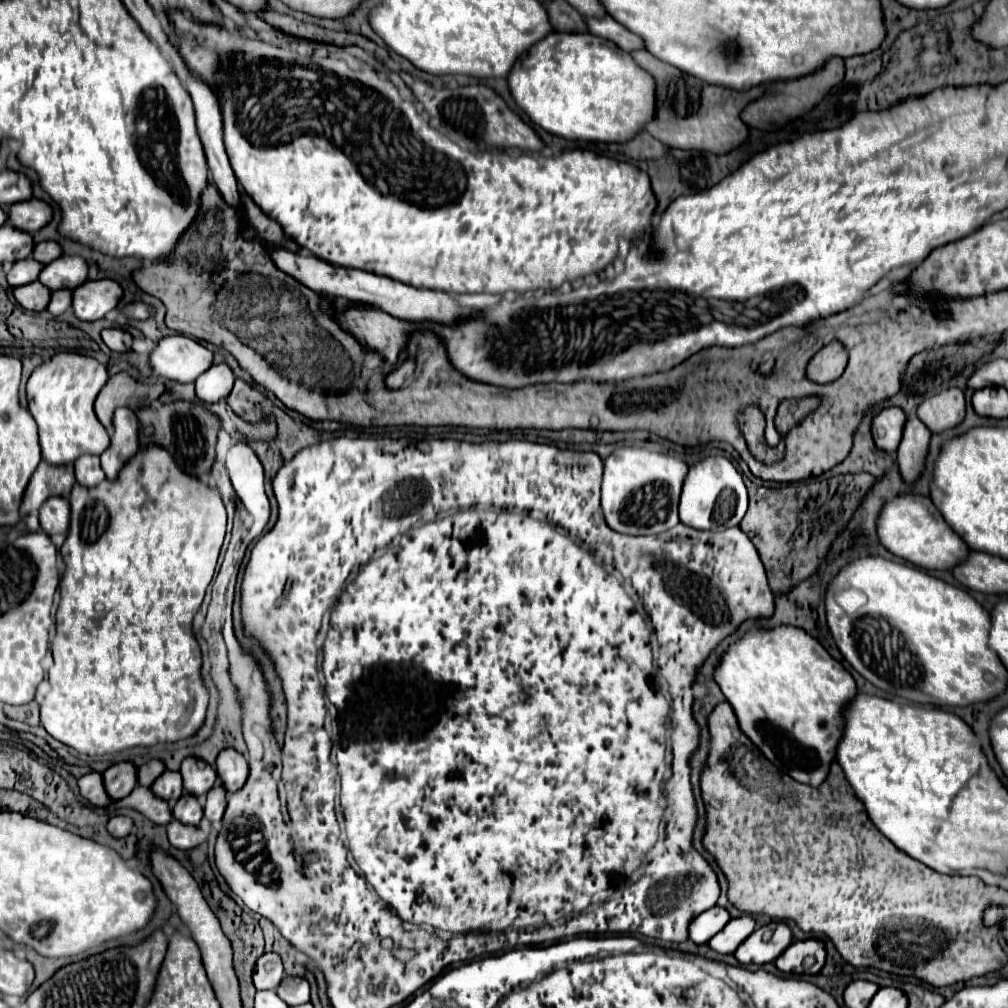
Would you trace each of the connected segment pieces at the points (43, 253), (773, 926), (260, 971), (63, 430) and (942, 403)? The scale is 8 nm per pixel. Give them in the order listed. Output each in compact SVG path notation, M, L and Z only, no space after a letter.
M39 242L33 250L33 258L41 264L49 264L57 256L61 256L61 246L57 242Z
M769 922L737 948L735 958L741 964L767 964L783 954L791 942L793 934L785 922Z
M265 952L261 958L257 958L253 970L253 984L257 990L275 990L283 976L285 972L279 954Z
M57 352L55 356L51 356L47 362L43 362L31 372L27 380L29 412L33 414L39 426L41 452L49 464L69 464L69 462L75 462L83 454L101 454L109 446L109 434L101 426L101 422L97 422L95 410L93 410L93 402L97 394L101 392L101 388L105 386L107 378L109 378L107 368L97 358L75 354L75 352Z
M959 388L943 390L919 404L917 416L931 432L951 430L965 418L965 398Z

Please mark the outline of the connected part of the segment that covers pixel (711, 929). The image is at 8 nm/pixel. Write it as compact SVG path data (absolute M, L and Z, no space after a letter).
M709 908L707 912L699 914L691 926L689 926L689 938L695 942L695 944L705 944L709 942L727 922L731 920L729 912L725 908Z

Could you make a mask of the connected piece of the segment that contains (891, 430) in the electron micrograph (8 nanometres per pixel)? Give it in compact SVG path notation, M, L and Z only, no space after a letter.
M885 408L875 416L875 420L873 420L873 440L881 450L885 450L885 452L895 452L897 450L897 446L901 442L901 430L905 426L905 418L907 416L901 408Z

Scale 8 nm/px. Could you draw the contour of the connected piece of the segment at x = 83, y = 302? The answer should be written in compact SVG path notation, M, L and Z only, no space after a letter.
M87 280L73 290L73 310L81 320L99 320L113 310L123 296L115 280Z

